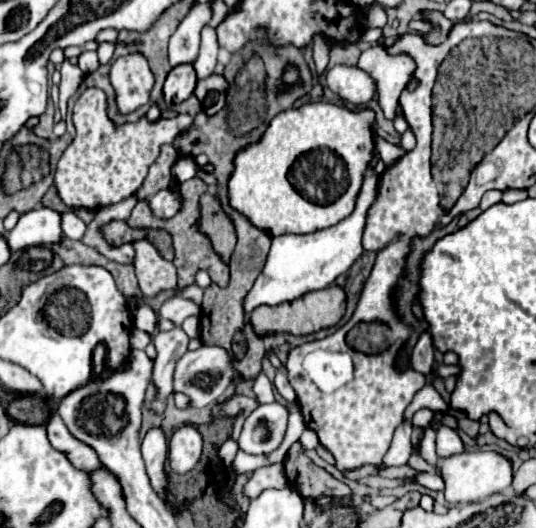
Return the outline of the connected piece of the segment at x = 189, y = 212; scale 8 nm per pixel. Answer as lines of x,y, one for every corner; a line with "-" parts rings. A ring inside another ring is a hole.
192,177
192,179
186,181
186,195
188,195
188,199
184,199
184,205
182,205
180,213
176,213
176,217
172,217
172,219
158,219
158,217
154,217
154,215
150,213
146,201
138,201
136,207
132,209
128,221
126,221
126,223
132,225
134,229
140,229
140,227
144,227
144,229
164,229
164,231
168,231
168,233
172,235
172,243
174,243
174,265
178,267
180,287
192,285
192,283
194,283
194,275
196,275
198,269
206,269
208,275
210,275
210,279
212,279
216,285
222,285
222,287
224,287
224,285
228,283
228,275
230,275
228,265
222,263
222,259
214,253
208,237
202,235
202,233
196,229
196,227
198,227
196,223
198,223
198,217
200,217
198,199
200,199
200,195
202,195
206,189
208,189
208,187
206,187
206,183
204,183
200,177

